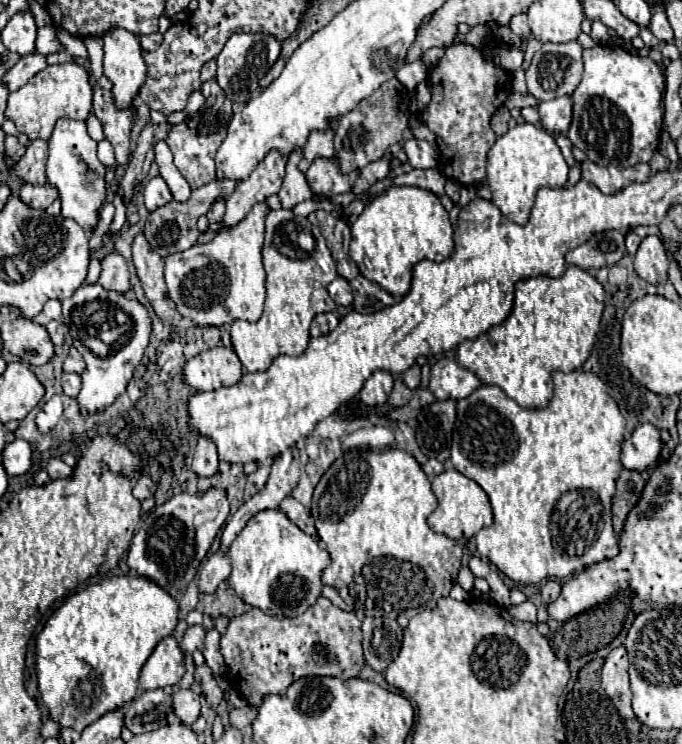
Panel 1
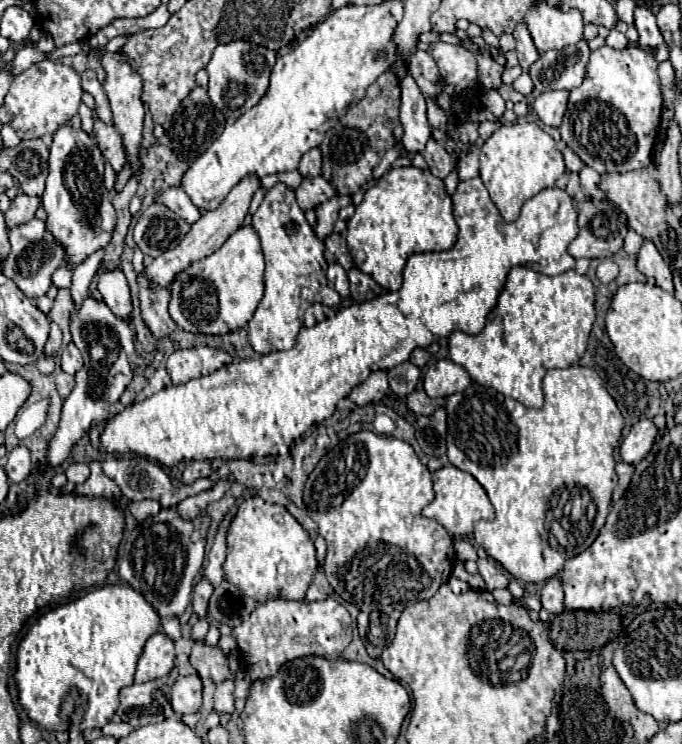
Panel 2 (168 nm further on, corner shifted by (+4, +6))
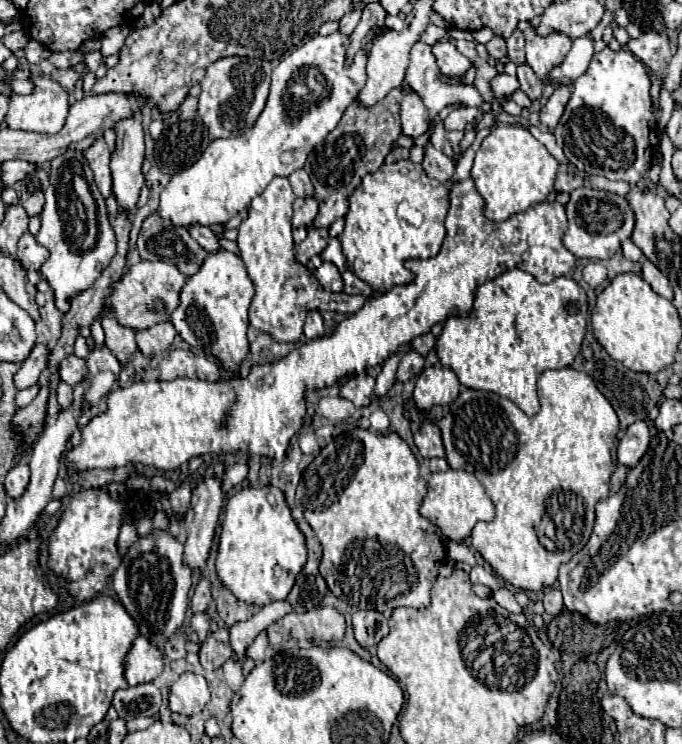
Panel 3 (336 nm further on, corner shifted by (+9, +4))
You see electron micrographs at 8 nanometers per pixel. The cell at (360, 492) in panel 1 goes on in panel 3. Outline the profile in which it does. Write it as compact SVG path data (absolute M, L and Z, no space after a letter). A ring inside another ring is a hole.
M352 429L346 431L338 437L334 437L320 453L318 457L306 467L306 471L302 473L302 481L304 481L304 497L302 497L302 505L304 505L304 517L310 523L310 527L314 529L314 533L318 535L324 555L320 561L320 575L326 579L328 589L342 601L354 605L354 609L376 609L380 613L384 613L386 609L396 609L396 607L414 607L418 611L426 609L430 605L430 589L436 581L438 569L440 565L446 563L446 549L442 545L442 539L436 531L436 527L424 519L418 509L420 509L420 501L424 499L424 493L428 491L426 481L420 477L420 467L418 461L414 457L414 453L410 451L410 447L396 435L396 433L374 433L370 429Z

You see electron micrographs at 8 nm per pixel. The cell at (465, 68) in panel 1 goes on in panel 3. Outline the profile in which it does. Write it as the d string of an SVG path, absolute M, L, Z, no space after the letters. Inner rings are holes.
M450 41L436 43L434 53L436 53L436 61L438 61L440 71L448 73L448 75L464 75L472 65Z

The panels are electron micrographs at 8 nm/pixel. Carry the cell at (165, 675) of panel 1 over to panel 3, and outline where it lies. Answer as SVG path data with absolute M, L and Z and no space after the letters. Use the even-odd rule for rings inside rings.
M138 635L128 649L124 661L124 679L128 685L154 681L164 669L164 655L142 635Z

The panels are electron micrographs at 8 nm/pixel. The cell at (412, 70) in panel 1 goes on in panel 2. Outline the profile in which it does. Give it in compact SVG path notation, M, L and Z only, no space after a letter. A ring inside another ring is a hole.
M407 73L401 79L401 125L405 129L403 147L407 153L423 153L431 137L431 125L425 117L425 98L415 79Z

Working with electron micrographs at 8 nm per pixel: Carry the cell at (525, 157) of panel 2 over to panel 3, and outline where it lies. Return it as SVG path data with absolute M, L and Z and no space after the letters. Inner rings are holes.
M496 125L476 151L472 179L486 201L484 215L492 221L504 221L510 215L530 209L534 203L546 201L554 189L556 171L558 161L538 139L532 137L528 129L518 125Z

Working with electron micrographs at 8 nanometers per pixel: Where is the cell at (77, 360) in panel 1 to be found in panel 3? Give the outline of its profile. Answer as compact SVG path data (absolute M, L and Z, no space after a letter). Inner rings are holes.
M72 355L72 357L66 357L60 365L60 379L64 383L68 383L70 387L78 385L80 381L84 381L88 375L88 367L86 367L86 361Z

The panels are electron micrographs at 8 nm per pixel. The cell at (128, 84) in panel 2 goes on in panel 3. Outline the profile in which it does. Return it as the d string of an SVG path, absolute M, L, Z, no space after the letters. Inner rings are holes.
M140 115L120 121L120 125L116 125L116 137L116 151L110 161L112 195L116 197L120 211L132 215L144 185L144 131Z

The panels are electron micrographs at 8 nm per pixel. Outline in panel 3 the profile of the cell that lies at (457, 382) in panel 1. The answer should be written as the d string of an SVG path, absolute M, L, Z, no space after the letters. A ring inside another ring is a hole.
M428 367L416 379L414 401L422 411L430 411L434 405L450 405L458 395L460 381L448 367Z

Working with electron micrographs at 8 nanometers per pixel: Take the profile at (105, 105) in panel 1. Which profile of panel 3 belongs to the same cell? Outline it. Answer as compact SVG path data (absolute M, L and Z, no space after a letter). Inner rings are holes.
M104 139L96 141L88 151L84 151L84 157L88 159L92 171L94 171L94 181L102 193L104 199L110 197L112 193L112 175L110 175L110 149L104 143Z

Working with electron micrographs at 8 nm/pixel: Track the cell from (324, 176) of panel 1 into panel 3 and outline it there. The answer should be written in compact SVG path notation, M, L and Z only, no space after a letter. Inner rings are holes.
M314 197L296 199L294 203L294 215L292 215L292 227L308 227L318 213L318 205Z

